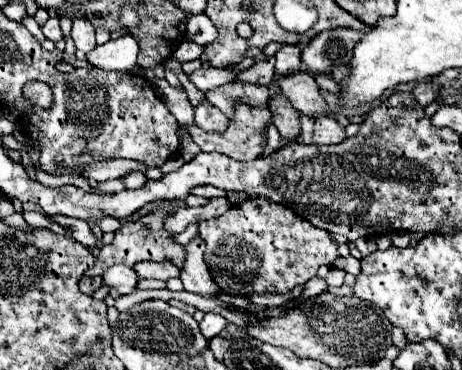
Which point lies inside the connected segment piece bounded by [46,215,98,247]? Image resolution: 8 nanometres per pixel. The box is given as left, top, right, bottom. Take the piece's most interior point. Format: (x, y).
(80, 230)

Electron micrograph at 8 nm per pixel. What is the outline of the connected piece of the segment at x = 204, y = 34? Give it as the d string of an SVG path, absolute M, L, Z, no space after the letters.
M204 13L190 17L186 33L188 33L190 41L200 47L206 47L216 39L216 27L208 21L208 17Z

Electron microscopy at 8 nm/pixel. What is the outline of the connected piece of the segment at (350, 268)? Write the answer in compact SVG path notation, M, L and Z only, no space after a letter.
M340 257L340 259L336 261L336 267L342 269L342 271L346 271L346 273L352 273L354 277L360 275L360 261L354 259L354 257L346 257L346 259Z

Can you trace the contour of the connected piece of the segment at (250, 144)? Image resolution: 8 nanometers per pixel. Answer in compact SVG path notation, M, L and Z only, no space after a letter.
M238 105L234 109L234 117L230 119L226 131L222 131L222 133L218 133L218 131L204 131L198 125L186 125L186 131L192 135L192 141L202 151L216 151L216 153L224 153L224 155L228 155L232 159L238 159L238 161L252 161L252 159L258 159L262 155L264 147L266 147L262 131L264 131L266 123L270 123L270 119L272 119L272 113L268 111L268 107L258 109L258 107Z

